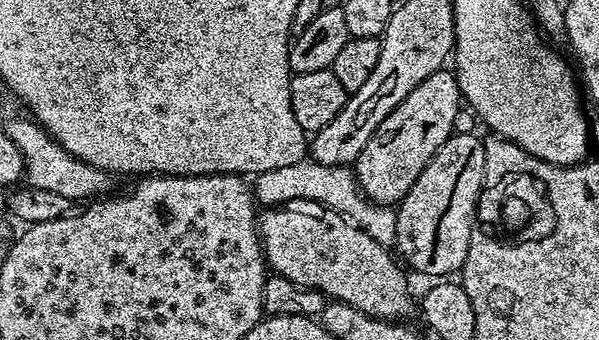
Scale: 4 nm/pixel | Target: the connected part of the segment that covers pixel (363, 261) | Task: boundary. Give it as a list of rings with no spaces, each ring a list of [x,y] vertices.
[[[277,207],[264,213],[267,214],[264,217],[262,214],[257,228],[263,246],[263,260],[272,274],[284,277],[302,289],[315,289],[323,294],[324,298],[340,301],[349,307],[357,307],[357,311],[382,321],[399,321],[406,318],[403,316],[411,309],[411,293],[407,290],[408,274],[394,256],[391,258],[387,254],[390,253],[388,248],[377,244],[364,229],[331,209],[323,208],[319,214],[305,214]]]

